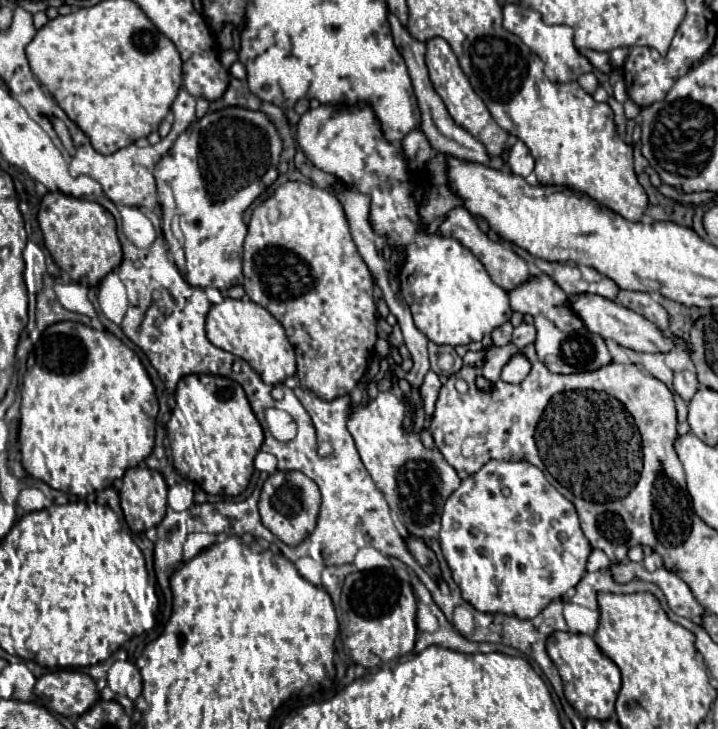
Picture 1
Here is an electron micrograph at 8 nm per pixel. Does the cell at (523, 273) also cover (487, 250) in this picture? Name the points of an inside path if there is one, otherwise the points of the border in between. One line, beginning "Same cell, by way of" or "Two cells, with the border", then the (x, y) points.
Same cell, by way of (512, 259)

